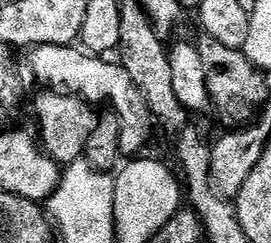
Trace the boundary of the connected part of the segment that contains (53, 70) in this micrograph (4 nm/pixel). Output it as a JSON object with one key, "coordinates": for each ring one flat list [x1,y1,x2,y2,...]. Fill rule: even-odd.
{"coordinates":[[38,45,31,50,28,65,32,73,41,81,41,86,52,91,67,91,73,95,87,94,88,85,100,85,100,93,108,97,111,112,116,114,118,131,118,147,125,158,132,159,148,145,152,137,154,118,146,107,146,99,142,99,142,91,134,87,134,79,126,75,124,66,113,63,100,55,93,55,83,48,72,45]]}

